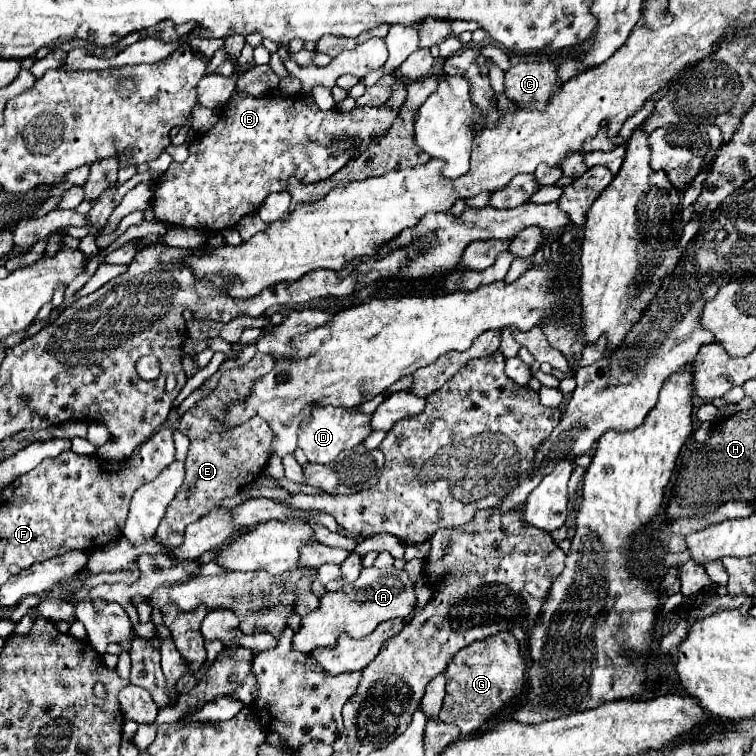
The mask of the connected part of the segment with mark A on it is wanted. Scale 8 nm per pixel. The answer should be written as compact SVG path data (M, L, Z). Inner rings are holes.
M368 567L362 569L360 577L354 583L346 583L340 591L326 591L326 595L320 597L318 609L304 615L300 619L300 627L292 637L294 651L300 653L312 653L316 647L334 647L334 641L340 635L350 637L362 637L374 631L382 621L394 619L394 617L408 617L416 607L416 595L414 595L414 583L404 571L398 571L394 567L388 569L376 569Z

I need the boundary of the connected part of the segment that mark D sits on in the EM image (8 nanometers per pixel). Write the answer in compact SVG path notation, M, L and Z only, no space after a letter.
M332 405L328 407L314 407L312 419L302 421L298 429L298 447L306 453L310 463L332 463L336 455L344 449L352 449L372 433L370 427L370 415L364 415L356 409L344 409L336 411Z

